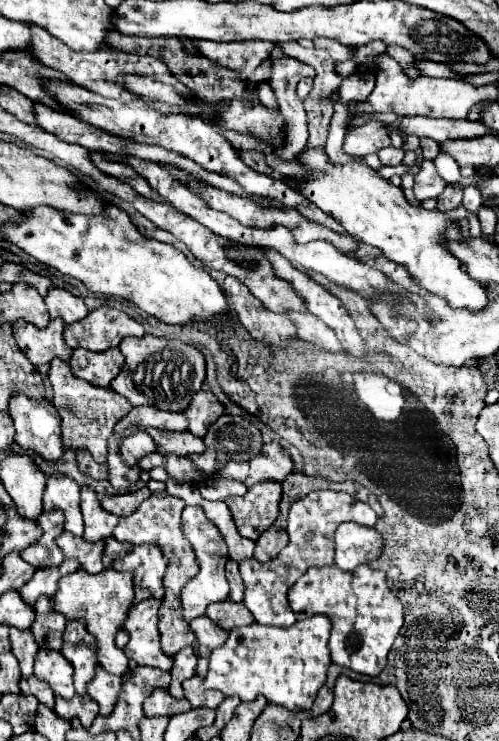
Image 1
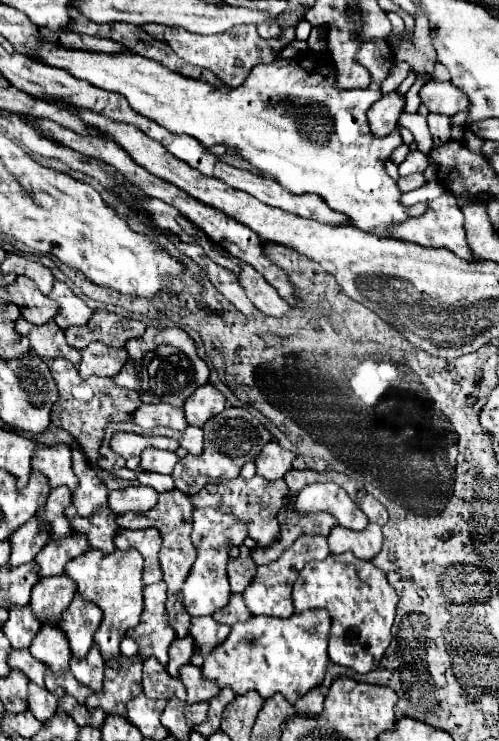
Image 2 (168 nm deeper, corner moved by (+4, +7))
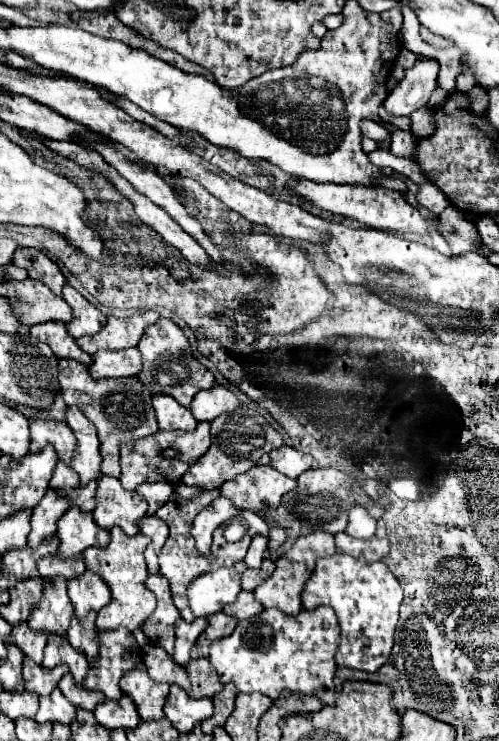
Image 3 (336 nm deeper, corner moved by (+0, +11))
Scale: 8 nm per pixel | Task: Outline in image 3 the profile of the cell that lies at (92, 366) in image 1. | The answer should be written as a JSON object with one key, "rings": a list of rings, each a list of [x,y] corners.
{"rings":[[[136,347],[100,351],[92,357],[92,365],[88,367],[88,371],[94,379],[134,377],[140,371],[140,351]]]}

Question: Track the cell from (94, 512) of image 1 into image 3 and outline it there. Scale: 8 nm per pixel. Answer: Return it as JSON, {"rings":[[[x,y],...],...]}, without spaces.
{"rings":[[[80,409],[66,411],[66,423],[74,431],[78,439],[76,461],[72,461],[72,469],[80,475],[80,485],[88,485],[94,479],[100,479],[100,453],[98,453],[98,437],[96,427],[80,413]]]}

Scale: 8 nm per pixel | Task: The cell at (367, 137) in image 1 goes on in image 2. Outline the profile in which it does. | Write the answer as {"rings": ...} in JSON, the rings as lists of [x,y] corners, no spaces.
{"rings":[[[398,91],[382,95],[368,111],[368,123],[374,137],[386,137],[394,131],[398,117],[404,113],[404,97]]]}

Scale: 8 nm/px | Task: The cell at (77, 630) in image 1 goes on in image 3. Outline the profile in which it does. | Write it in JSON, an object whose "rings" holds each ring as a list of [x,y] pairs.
{"rings":[[[84,571],[76,581],[68,581],[68,595],[74,603],[78,619],[86,619],[90,611],[100,611],[110,603],[108,587],[94,573]]]}

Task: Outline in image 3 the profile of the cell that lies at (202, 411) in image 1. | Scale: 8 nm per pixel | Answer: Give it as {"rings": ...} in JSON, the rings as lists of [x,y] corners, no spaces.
{"rings":[[[214,385],[212,389],[204,389],[196,393],[196,397],[190,403],[190,411],[196,421],[212,421],[226,411],[238,409],[238,405],[240,403],[230,389],[222,385]]]}

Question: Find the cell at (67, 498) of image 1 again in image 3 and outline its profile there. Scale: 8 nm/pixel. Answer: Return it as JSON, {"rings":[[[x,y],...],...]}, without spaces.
{"rings":[[[32,419],[30,439],[32,439],[30,453],[40,453],[46,445],[52,445],[58,453],[58,459],[64,461],[66,465],[72,465],[78,441],[66,423],[48,421],[48,419]]]}

